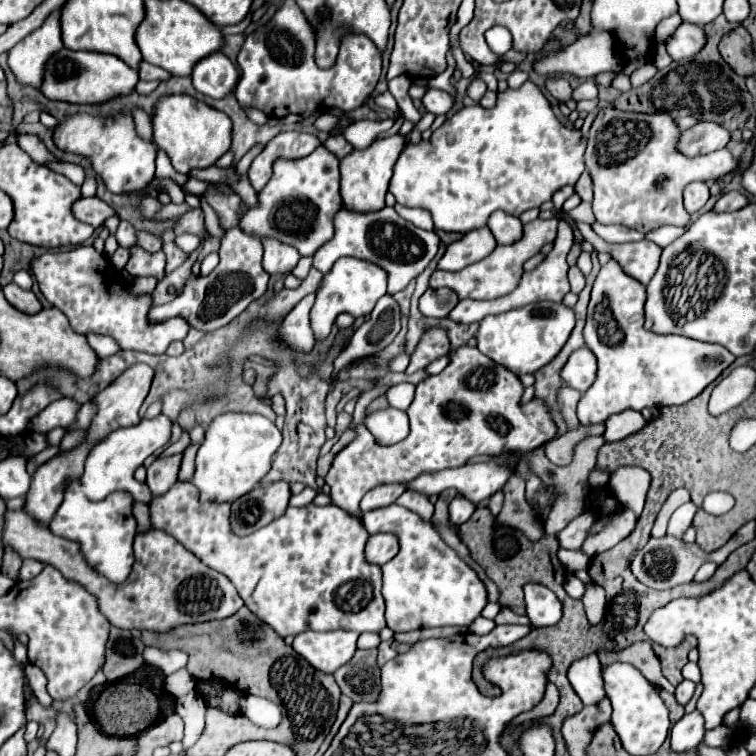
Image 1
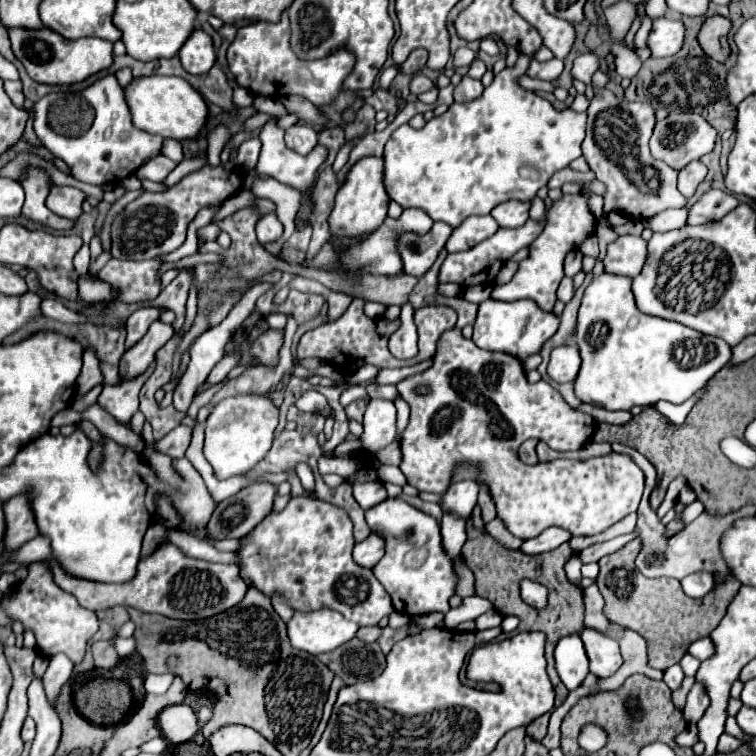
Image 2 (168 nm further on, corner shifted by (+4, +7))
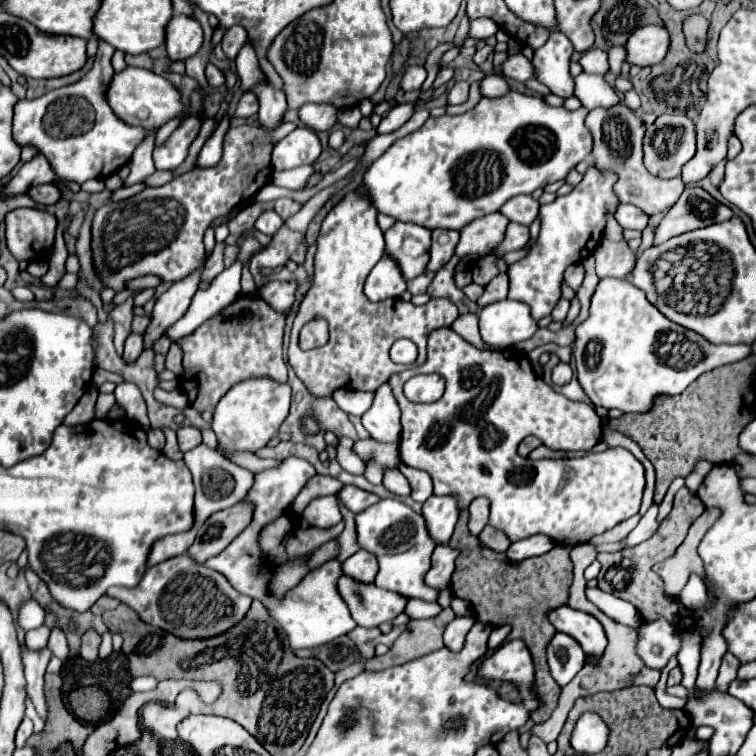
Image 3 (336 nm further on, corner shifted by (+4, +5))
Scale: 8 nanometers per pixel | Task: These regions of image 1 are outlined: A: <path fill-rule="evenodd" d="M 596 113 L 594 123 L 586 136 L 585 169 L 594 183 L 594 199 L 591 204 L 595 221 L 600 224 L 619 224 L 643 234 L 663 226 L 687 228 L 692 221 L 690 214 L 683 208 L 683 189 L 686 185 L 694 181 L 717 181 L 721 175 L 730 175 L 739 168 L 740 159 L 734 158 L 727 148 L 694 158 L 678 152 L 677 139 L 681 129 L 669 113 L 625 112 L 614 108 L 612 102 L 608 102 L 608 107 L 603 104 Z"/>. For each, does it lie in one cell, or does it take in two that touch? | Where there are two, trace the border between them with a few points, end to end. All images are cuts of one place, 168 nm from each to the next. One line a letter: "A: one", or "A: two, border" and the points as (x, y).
A: one

